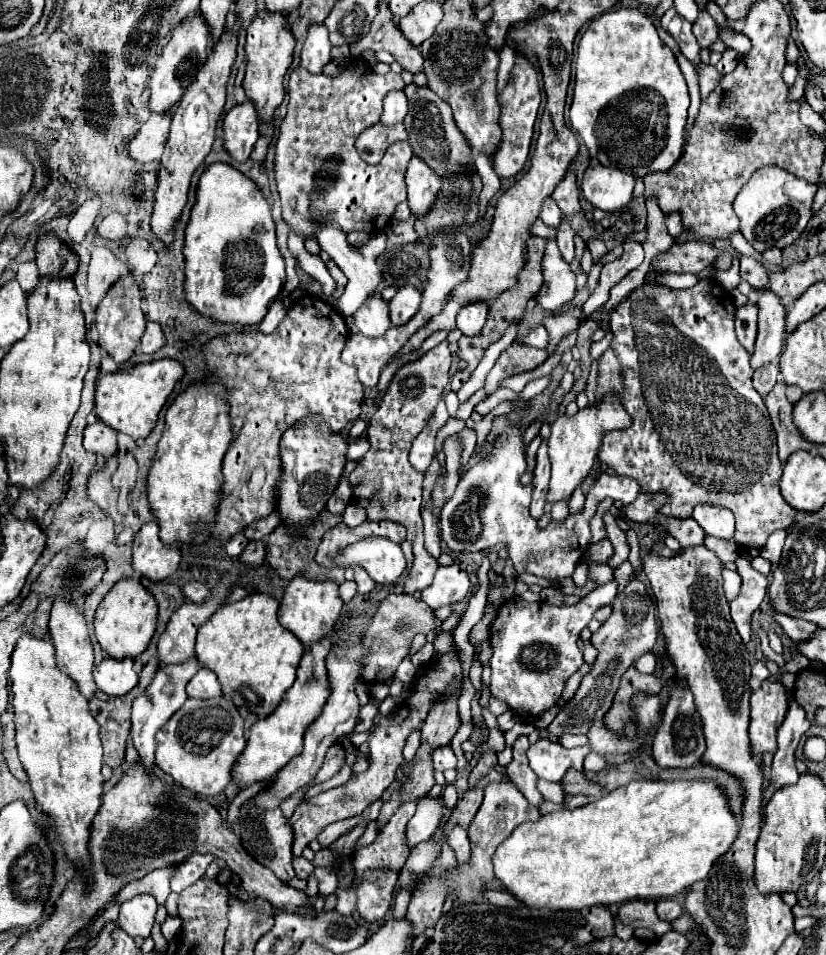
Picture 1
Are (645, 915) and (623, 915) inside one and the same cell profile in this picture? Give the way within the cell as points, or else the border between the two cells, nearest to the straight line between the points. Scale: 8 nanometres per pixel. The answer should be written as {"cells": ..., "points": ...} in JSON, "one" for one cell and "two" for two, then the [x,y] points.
{"cells":"one","points":[[634,914]]}

